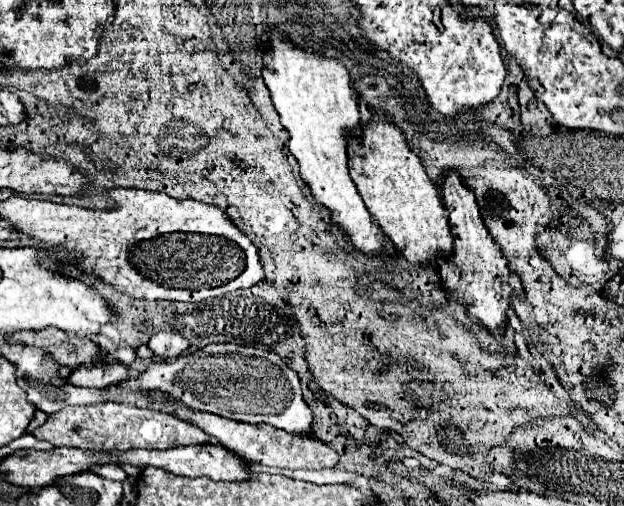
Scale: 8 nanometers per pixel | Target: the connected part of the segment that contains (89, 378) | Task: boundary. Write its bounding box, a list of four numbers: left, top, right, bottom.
[68,362,128,388]

